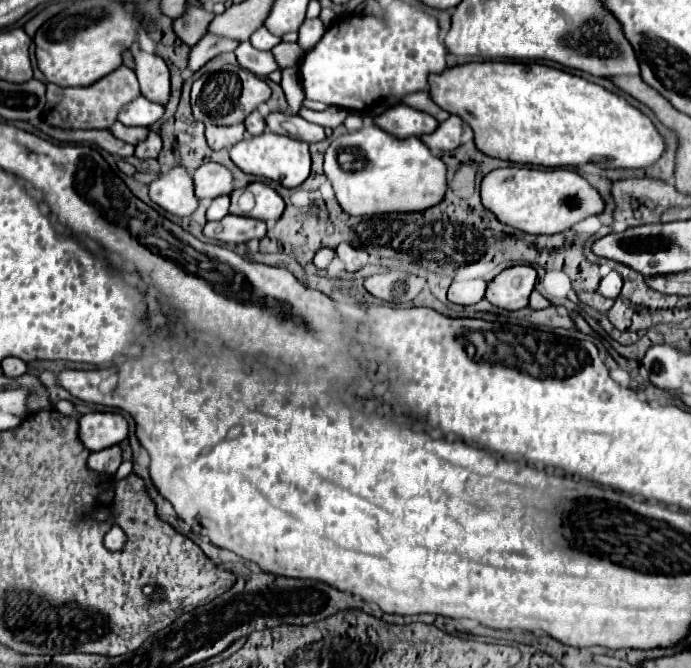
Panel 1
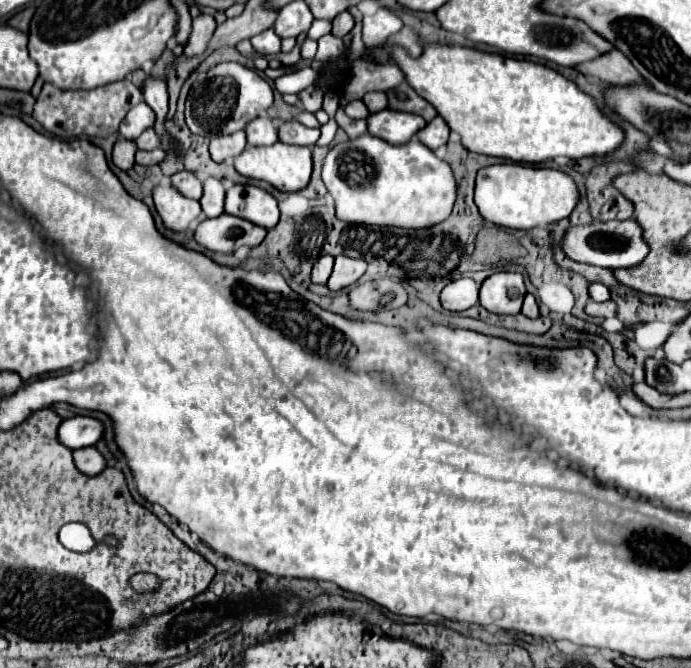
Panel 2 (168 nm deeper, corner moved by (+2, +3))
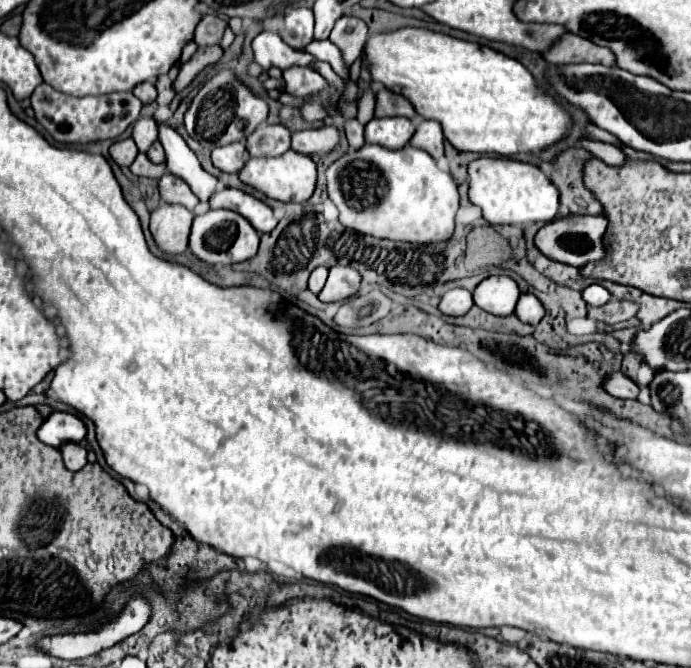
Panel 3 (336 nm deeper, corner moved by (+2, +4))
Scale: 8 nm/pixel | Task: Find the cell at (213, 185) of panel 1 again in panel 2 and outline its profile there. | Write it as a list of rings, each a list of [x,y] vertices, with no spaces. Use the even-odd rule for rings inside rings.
[[[182,170],[178,174],[172,176],[172,184],[188,198],[194,198],[194,200],[200,200],[202,198],[202,180],[194,174],[194,172],[188,172],[188,170]]]

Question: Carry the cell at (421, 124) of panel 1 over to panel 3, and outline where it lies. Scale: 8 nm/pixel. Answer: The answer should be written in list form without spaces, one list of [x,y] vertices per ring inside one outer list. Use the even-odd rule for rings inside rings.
[[[406,117],[372,119],[366,125],[366,143],[374,143],[386,149],[402,149],[414,135],[416,127]]]

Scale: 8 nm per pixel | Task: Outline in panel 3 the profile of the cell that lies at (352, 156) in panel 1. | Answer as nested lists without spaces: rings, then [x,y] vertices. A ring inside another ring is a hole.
[[[364,145],[358,151],[348,151],[326,171],[328,195],[340,211],[340,223],[362,235],[376,239],[390,239],[402,243],[440,243],[448,241],[454,233],[454,215],[458,211],[458,187],[450,173],[438,169],[436,161],[422,149],[406,145],[398,151],[384,149],[380,145]]]

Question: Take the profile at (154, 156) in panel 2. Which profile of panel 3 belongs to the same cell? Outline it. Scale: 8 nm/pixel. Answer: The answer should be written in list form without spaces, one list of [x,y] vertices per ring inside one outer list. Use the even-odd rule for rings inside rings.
[[[138,153],[134,163],[130,165],[130,171],[136,177],[148,177],[148,179],[160,179],[166,173],[166,165],[156,165],[152,163],[144,153]]]

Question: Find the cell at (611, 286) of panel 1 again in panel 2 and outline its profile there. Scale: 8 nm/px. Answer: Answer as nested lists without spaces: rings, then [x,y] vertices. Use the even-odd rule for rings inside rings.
[[[594,282],[594,284],[590,284],[590,296],[598,302],[606,302],[606,300],[610,300],[610,290],[606,288],[606,284]]]

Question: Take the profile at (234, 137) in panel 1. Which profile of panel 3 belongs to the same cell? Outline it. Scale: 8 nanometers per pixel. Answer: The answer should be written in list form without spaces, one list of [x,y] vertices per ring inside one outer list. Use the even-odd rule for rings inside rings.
[[[232,143],[226,147],[212,149],[212,163],[224,173],[238,173],[250,159],[244,143]]]

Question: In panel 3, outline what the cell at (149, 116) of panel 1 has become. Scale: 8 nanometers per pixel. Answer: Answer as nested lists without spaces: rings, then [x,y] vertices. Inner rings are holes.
[[[152,117],[148,119],[138,119],[134,123],[134,131],[132,131],[132,139],[138,145],[140,153],[146,153],[150,149],[150,145],[158,139],[158,125]]]

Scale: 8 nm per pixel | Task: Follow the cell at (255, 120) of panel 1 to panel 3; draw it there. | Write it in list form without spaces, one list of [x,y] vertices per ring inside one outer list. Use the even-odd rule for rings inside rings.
[[[262,123],[248,137],[246,149],[250,157],[276,157],[290,149],[290,131],[284,125]]]

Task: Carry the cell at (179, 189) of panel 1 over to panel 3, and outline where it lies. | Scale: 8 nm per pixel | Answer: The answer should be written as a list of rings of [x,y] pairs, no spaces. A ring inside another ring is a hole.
[[[162,203],[150,217],[150,233],[162,253],[182,255],[188,247],[188,235],[194,213],[182,205]]]

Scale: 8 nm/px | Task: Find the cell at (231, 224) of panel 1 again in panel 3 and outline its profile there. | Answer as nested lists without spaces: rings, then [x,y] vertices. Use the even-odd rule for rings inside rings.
[[[210,209],[204,215],[196,215],[190,233],[190,251],[208,265],[232,265],[248,261],[258,251],[260,237],[256,229],[238,213],[228,209]]]

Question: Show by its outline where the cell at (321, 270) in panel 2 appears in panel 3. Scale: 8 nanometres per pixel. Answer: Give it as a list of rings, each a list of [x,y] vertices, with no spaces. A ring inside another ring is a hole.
[[[318,267],[318,269],[314,269],[312,275],[310,275],[308,289],[310,289],[314,295],[318,295],[318,293],[322,291],[324,283],[326,283],[326,277],[328,277],[328,269],[326,269],[326,267]]]

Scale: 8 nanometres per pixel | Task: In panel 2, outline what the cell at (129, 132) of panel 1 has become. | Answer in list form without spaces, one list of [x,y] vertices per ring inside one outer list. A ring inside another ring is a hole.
[[[148,128],[148,132],[144,132],[144,136],[138,136],[138,140],[134,140],[134,142],[140,150],[154,150],[154,148],[160,146],[154,128]]]

